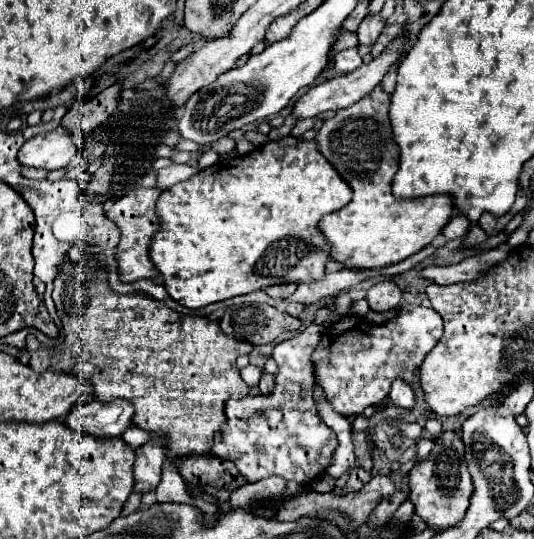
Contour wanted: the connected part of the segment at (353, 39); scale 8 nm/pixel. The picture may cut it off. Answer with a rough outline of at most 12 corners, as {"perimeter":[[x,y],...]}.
{"perimeter":[[342,30],[330,52],[357,47],[356,34]]}

